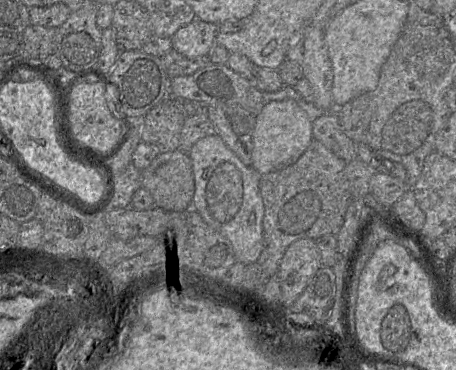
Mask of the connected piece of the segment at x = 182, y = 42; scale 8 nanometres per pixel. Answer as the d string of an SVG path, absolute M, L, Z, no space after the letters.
M195 18L171 37L172 48L190 59L207 58L216 36L217 25Z

